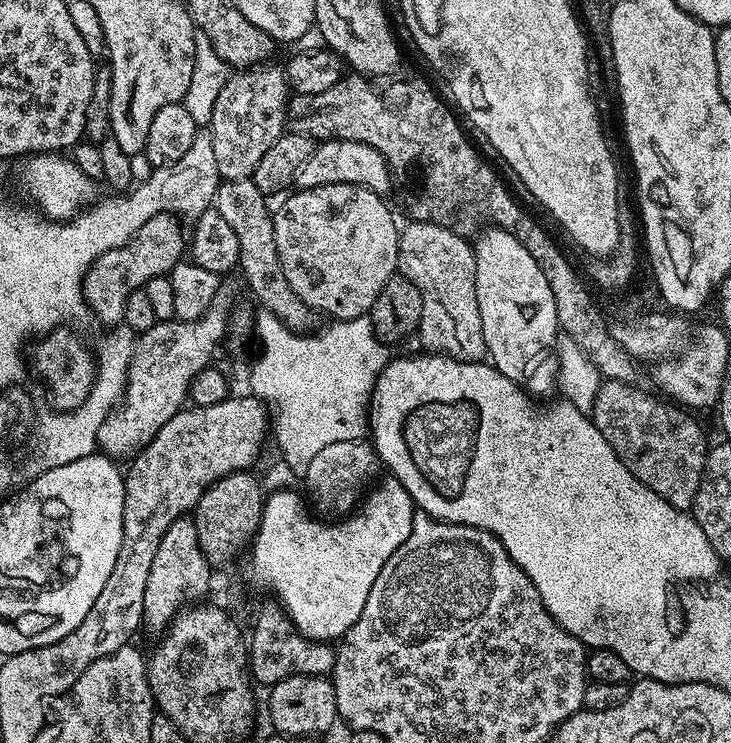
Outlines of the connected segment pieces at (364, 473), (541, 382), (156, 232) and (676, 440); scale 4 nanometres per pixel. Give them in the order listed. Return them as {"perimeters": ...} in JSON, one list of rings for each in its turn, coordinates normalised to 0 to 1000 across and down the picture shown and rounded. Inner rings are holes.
{"perimeters":[[[[505,594],[458,595],[443,600],[431,612],[413,639],[413,646],[419,649],[420,669],[436,696],[468,697],[488,682],[513,647],[512,641],[517,633],[520,634],[518,614]]],[[[672,304],[663,306],[661,311],[650,319],[648,338],[651,342],[651,394],[654,396],[654,423],[659,423],[659,455],[665,455],[665,479],[674,495],[680,495],[692,509],[698,509],[698,514],[703,514],[710,522],[717,524],[724,530],[735,530],[750,533],[762,526],[762,501],[765,498],[765,482],[762,479],[762,468],[766,463],[769,448],[766,445],[766,429],[763,428],[763,417],[758,406],[758,396],[752,396],[752,380],[747,380],[741,363],[736,363],[736,353],[731,353],[731,347],[725,347],[725,336],[720,336],[720,331],[714,326],[709,326],[709,320],[703,320],[703,315],[698,315],[685,307]]],[[[219,285],[178,326],[161,331],[156,336],[145,336],[122,358],[115,370],[115,406],[120,410],[124,424],[133,425],[146,439],[159,439],[168,432],[172,417],[172,401],[178,396],[193,392],[207,377],[228,373],[238,357],[248,354],[254,339],[254,312],[246,308],[248,297],[237,287]]],[[[826,511],[813,537],[810,567],[818,573],[818,579],[824,579],[824,590],[834,595],[840,611],[845,611],[856,633],[862,633],[862,638],[867,638],[873,649],[889,654],[889,659],[895,659],[895,665],[917,676],[917,681],[941,686],[947,682],[949,670],[955,665],[955,654],[963,642],[971,592],[963,588],[963,576],[947,561],[951,559],[945,553],[902,532],[897,533],[880,528],[870,517],[858,517],[850,511]]]]}

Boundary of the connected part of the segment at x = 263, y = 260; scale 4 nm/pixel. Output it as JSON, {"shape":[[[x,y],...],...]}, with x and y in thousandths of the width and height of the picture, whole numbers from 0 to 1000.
{"shape":[[[343,240],[338,242],[302,242],[295,253],[293,279],[304,293],[315,303],[320,315],[326,315],[328,332],[328,353],[326,366],[334,370],[345,398],[352,404],[354,413],[375,423],[402,448],[425,448],[434,440],[435,421],[419,412],[397,390],[397,380],[391,380],[391,369],[386,369],[386,353],[380,347],[380,336],[375,326],[375,304],[372,303],[373,281],[369,279],[368,265],[347,250]]]}

